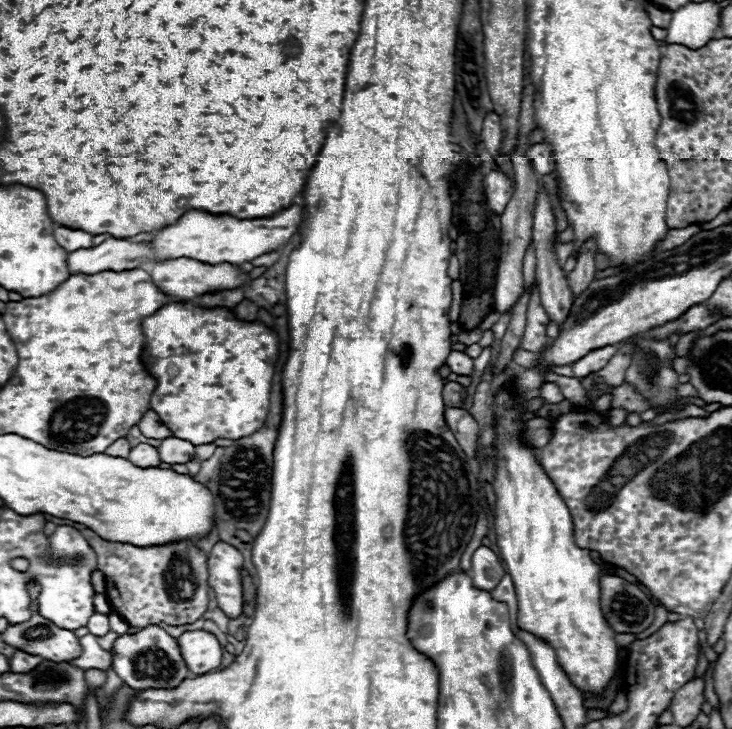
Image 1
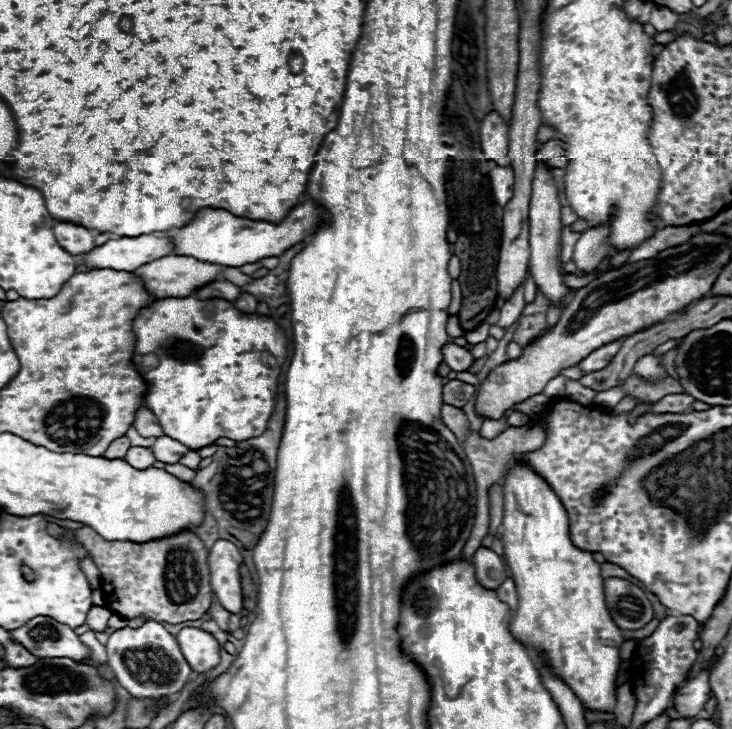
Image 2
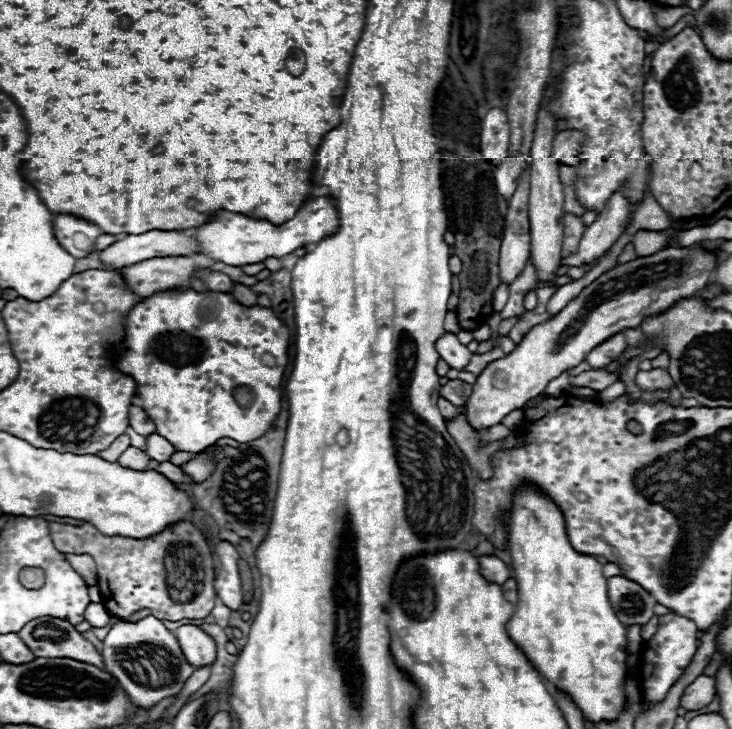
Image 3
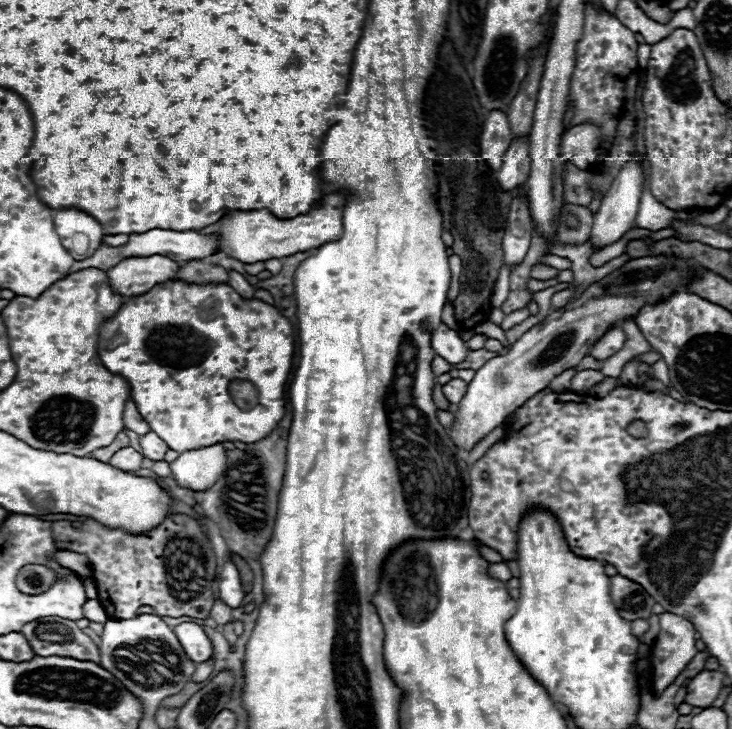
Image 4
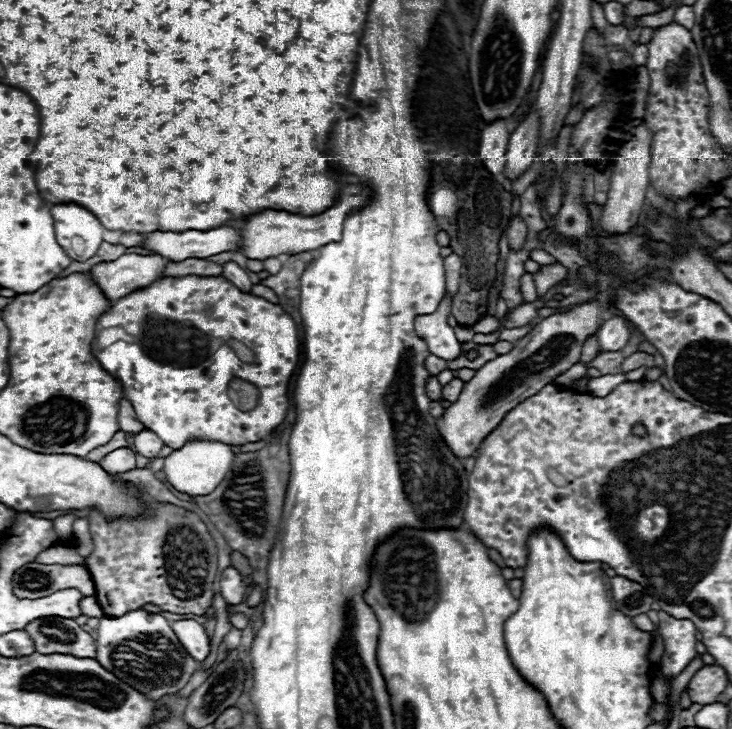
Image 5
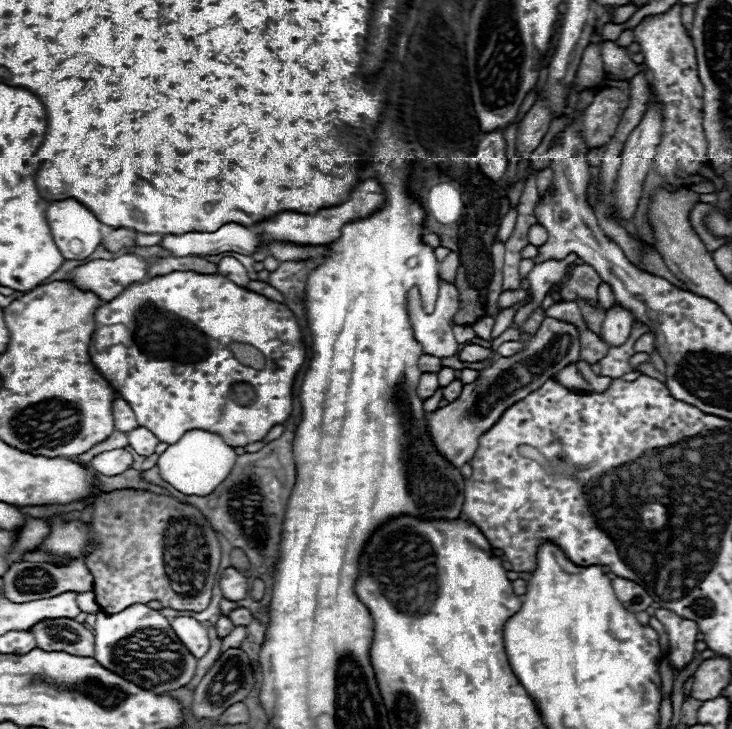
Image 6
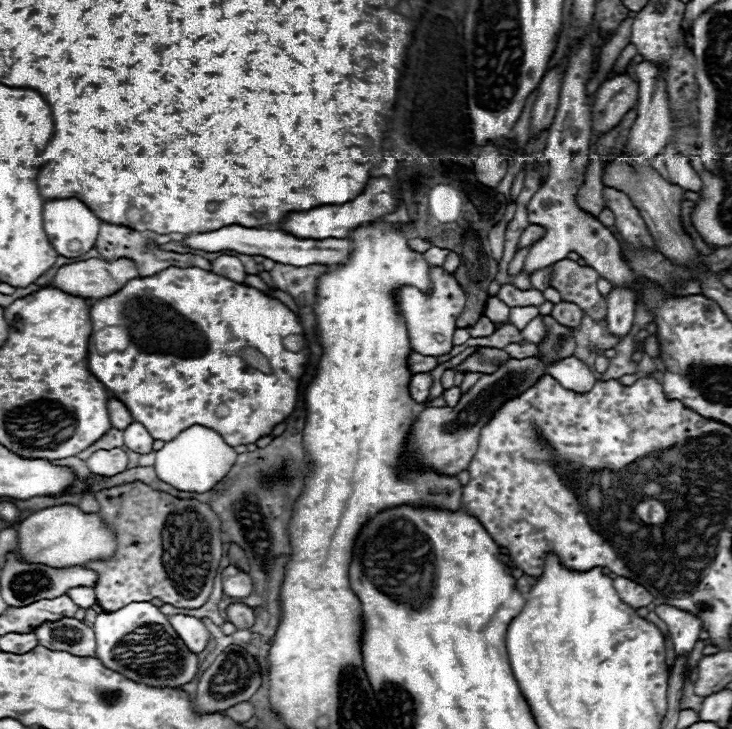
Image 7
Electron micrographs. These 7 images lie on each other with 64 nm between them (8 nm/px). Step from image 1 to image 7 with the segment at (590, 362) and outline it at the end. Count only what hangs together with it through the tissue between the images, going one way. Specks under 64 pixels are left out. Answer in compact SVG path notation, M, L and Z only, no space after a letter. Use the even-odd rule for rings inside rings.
M612 288L606 302L608 302L608 312L606 312L608 332L618 338L628 336L634 322L634 310L636 310L634 294L630 290Z

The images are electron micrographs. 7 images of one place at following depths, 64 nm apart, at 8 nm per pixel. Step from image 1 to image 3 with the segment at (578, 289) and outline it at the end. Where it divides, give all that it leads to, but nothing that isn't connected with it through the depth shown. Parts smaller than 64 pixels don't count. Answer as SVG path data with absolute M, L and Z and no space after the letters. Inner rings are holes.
M618 192L608 200L608 206L604 212L596 218L592 226L586 228L586 234L580 240L578 250L562 260L562 264L568 266L590 266L598 262L604 252L620 238L620 234L626 228L626 220L630 214L630 204L628 200Z

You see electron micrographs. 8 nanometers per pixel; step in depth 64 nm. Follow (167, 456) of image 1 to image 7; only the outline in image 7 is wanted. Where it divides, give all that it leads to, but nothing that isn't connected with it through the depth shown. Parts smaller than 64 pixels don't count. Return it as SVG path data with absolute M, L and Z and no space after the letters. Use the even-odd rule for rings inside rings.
M132 422L132 426L124 430L124 446L130 448L132 452L148 454L152 452L152 444L154 444L154 438L144 426L140 426L140 422Z

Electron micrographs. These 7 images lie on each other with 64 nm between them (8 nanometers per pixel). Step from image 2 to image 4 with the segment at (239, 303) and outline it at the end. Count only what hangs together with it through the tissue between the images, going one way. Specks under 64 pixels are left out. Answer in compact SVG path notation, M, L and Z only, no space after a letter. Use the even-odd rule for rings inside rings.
M230 272L230 280L228 284L246 300L252 300L254 298L254 286L250 286L238 272Z

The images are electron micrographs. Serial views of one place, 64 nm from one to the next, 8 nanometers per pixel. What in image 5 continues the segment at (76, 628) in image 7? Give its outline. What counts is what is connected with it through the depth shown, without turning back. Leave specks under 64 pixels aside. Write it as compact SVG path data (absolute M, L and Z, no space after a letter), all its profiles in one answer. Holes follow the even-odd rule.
M38 618L24 628L36 652L72 654L76 658L96 658L96 642L70 618Z

